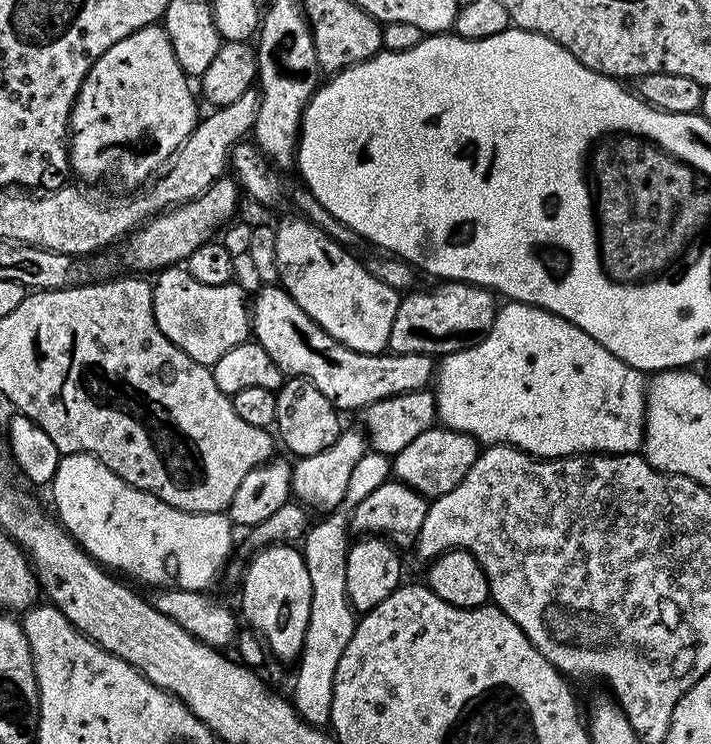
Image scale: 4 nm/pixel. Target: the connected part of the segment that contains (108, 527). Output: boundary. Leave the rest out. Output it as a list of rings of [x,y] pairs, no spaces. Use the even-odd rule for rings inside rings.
[[[90,454],[61,455],[50,491],[56,503],[55,515],[73,540],[97,564],[125,572],[120,573],[125,577],[133,576],[164,590],[185,588],[199,592],[207,589],[207,584],[229,563],[234,525],[224,512],[178,510],[154,494],[122,482],[114,470],[102,466]]]

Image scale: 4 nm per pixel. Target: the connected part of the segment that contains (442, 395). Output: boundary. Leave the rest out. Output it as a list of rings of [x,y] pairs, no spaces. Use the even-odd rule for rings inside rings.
[[[533,304],[505,305],[497,311],[490,331],[439,361],[434,373],[439,423],[470,434],[481,445],[510,444],[545,460],[581,454],[639,453],[644,443],[645,373],[610,354],[606,346],[594,342],[586,330],[578,330],[566,318]]]

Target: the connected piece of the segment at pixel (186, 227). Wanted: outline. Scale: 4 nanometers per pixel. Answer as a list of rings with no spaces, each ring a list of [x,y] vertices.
[[[223,176],[212,183],[202,195],[145,221],[125,239],[126,244],[120,254],[123,264],[128,267],[125,269],[157,272],[187,261],[198,246],[213,237],[216,227],[219,229],[232,218],[230,216],[236,210],[238,196],[240,197],[240,187],[236,180]]]

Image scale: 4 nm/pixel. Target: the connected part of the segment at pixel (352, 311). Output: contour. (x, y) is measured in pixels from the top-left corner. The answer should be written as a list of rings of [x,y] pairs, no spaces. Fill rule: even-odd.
[[[291,214],[281,224],[275,225],[274,258],[276,259],[276,274],[278,283],[284,288],[326,334],[330,334],[338,342],[342,342],[350,350],[374,354],[388,348],[390,326],[394,326],[394,314],[398,314],[398,306],[402,299],[401,293],[395,292],[386,282],[374,278],[364,269],[359,259],[355,260],[353,253],[343,248],[337,240],[332,240],[317,225],[305,220],[302,215]]]

